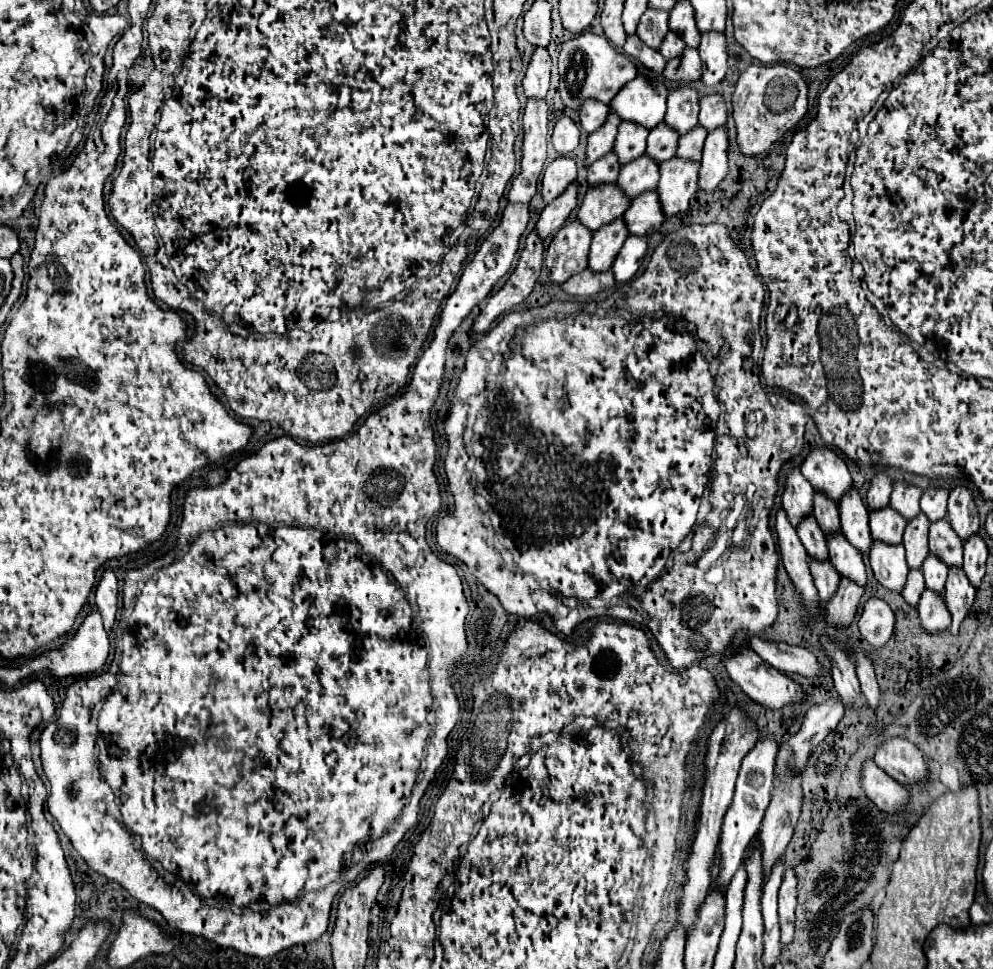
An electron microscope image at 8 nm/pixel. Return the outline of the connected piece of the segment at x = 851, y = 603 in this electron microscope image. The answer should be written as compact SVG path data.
M841 578L837 586L837 594L833 594L831 602L827 602L827 620L831 624L839 624L847 628L857 612L857 604L863 592L865 588L857 586L857 582L849 582L849 578Z

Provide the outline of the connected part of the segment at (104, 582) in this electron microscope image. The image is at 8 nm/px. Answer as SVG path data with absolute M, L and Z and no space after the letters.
M105 570L99 584L97 584L97 590L95 590L95 598L97 598L97 608L103 616L103 624L105 624L105 630L109 632L113 622L115 622L115 614L117 614L117 578L113 574L113 570Z

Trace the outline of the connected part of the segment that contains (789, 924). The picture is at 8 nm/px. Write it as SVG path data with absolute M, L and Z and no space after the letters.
M785 868L785 876L779 888L779 922L781 922L781 942L787 946L793 940L795 926L795 906L797 906L797 878L793 868Z

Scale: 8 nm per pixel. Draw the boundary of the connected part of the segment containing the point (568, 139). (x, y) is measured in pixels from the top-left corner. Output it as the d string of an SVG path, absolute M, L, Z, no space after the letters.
M563 116L557 120L553 128L553 146L561 156L569 156L579 144L579 126L569 118Z

